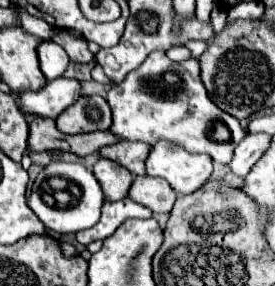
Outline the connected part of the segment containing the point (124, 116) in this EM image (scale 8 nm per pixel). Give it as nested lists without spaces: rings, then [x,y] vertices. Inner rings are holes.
[[[164,50],[152,52],[140,68],[130,72],[126,80],[114,84],[106,96],[112,108],[112,132],[124,140],[140,140],[156,144],[160,140],[178,144],[188,152],[204,152],[220,164],[228,164],[234,146],[244,138],[240,122],[222,112],[208,96],[200,78],[200,62],[190,58],[172,62]],[[170,92],[170,96],[166,96]]]

